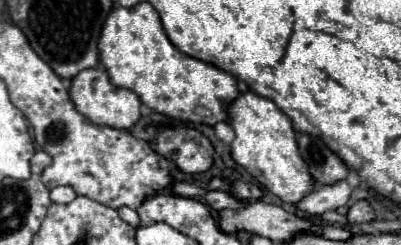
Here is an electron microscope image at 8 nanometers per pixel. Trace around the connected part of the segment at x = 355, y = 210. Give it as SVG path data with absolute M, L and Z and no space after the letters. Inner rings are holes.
M358 201L348 209L348 223L356 225L356 223L366 223L374 219L374 209L366 203L366 201Z

